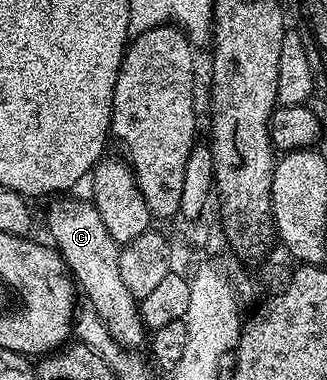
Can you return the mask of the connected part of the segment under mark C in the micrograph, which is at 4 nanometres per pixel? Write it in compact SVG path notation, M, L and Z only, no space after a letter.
M69 197L54 198L50 202L54 203L45 211L45 227L53 238L52 246L61 254L61 259L69 268L69 274L73 276L80 294L81 291L85 294L85 299L89 302L86 304L96 311L113 340L125 347L144 344L147 328L141 321L139 301L131 293L131 289L123 285L123 276L119 274L121 247L115 237L107 233L107 225L103 225L96 207L88 198L65 198Z

